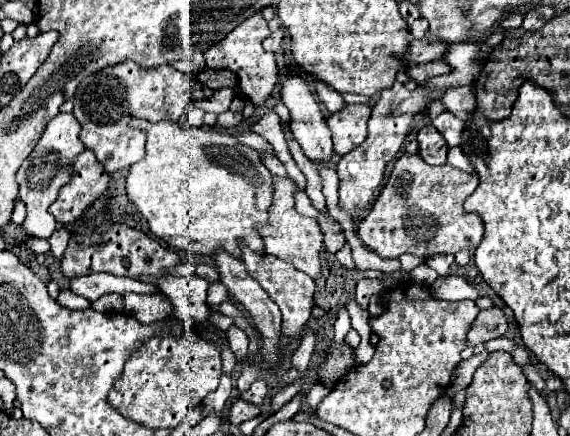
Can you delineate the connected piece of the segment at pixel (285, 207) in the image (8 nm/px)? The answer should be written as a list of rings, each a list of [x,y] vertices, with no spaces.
[[[272,176],[272,184],[274,184],[274,196],[272,196],[272,206],[268,208],[268,222],[258,226],[266,252],[282,258],[294,268],[316,278],[320,274],[320,250],[322,250],[322,232],[318,228],[318,222],[316,218],[308,218],[296,212],[294,208],[296,184],[292,178]]]

